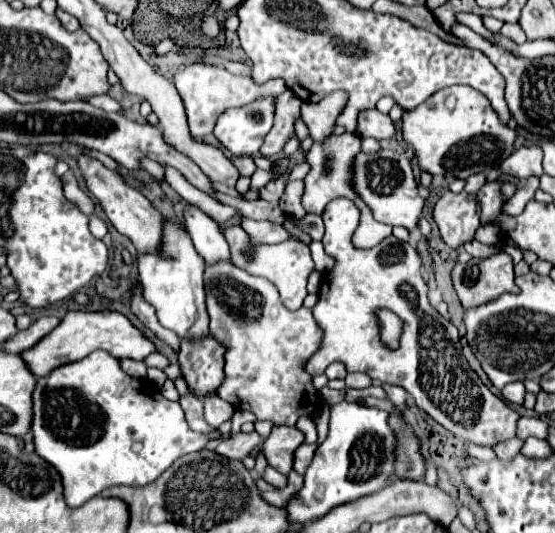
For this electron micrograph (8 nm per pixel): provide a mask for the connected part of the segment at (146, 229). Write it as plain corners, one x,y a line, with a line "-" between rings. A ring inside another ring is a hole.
81,153
77,157
77,163
79,163
79,171
87,183
89,193
99,201
101,209
105,211
105,215
113,223
113,227
121,235
129,237
139,253
155,253
155,249
159,245
159,237
161,237
161,223
165,217
157,209
153,209
151,203
137,189
129,187
117,169
105,167
99,159
89,157
87,153

